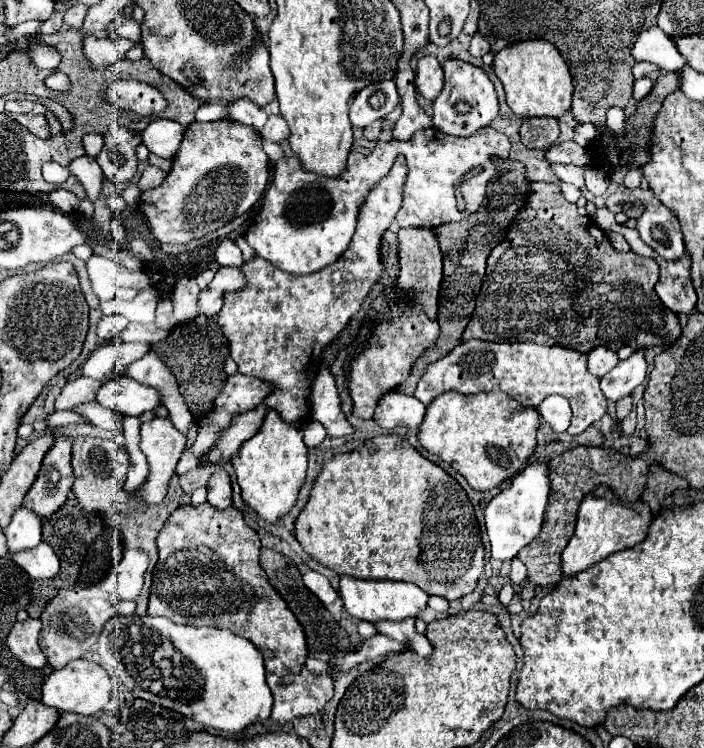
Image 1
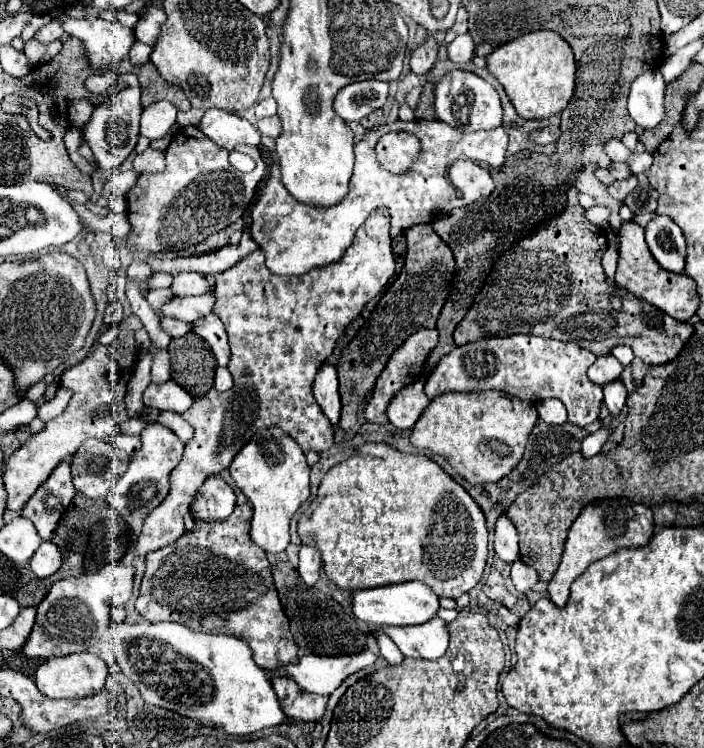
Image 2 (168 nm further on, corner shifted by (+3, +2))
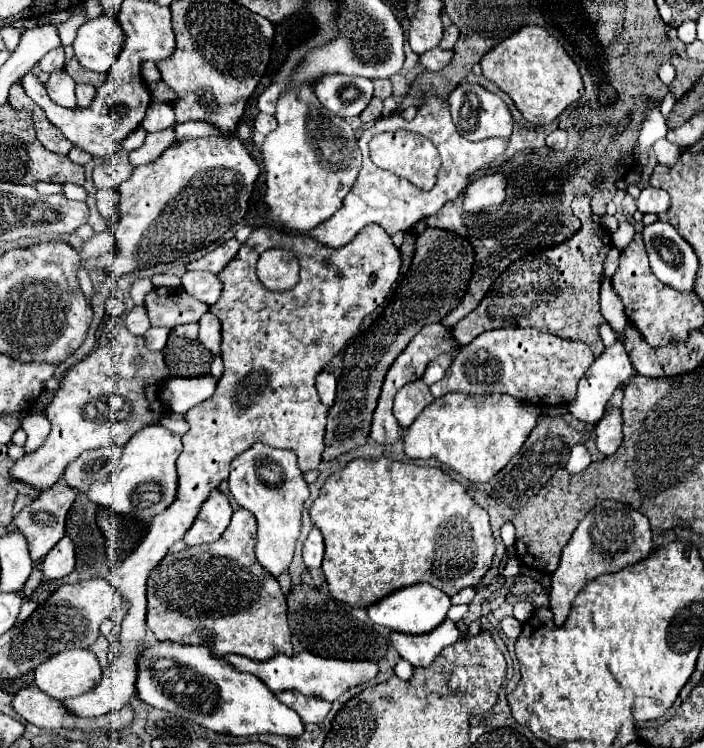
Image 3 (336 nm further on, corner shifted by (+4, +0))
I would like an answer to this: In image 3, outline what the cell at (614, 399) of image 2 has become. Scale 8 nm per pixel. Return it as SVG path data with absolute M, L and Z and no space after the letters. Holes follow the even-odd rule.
M607 406L605 416L597 422L595 426L595 436L597 436L597 448L605 456L611 456L617 452L621 440L623 440L623 418L621 418L621 408Z

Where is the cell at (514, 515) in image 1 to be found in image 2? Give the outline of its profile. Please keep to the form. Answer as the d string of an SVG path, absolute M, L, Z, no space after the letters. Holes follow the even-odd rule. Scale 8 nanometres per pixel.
M502 514L496 522L494 550L498 558L502 558L504 562L518 560L518 532L516 532L516 526L506 518L506 514Z

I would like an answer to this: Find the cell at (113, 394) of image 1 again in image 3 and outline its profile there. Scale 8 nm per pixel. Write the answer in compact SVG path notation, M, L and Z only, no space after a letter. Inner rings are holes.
M211 376L201 378L171 378L167 380L165 392L163 392L163 404L171 412L185 414L193 406L205 402L215 392L215 380Z

